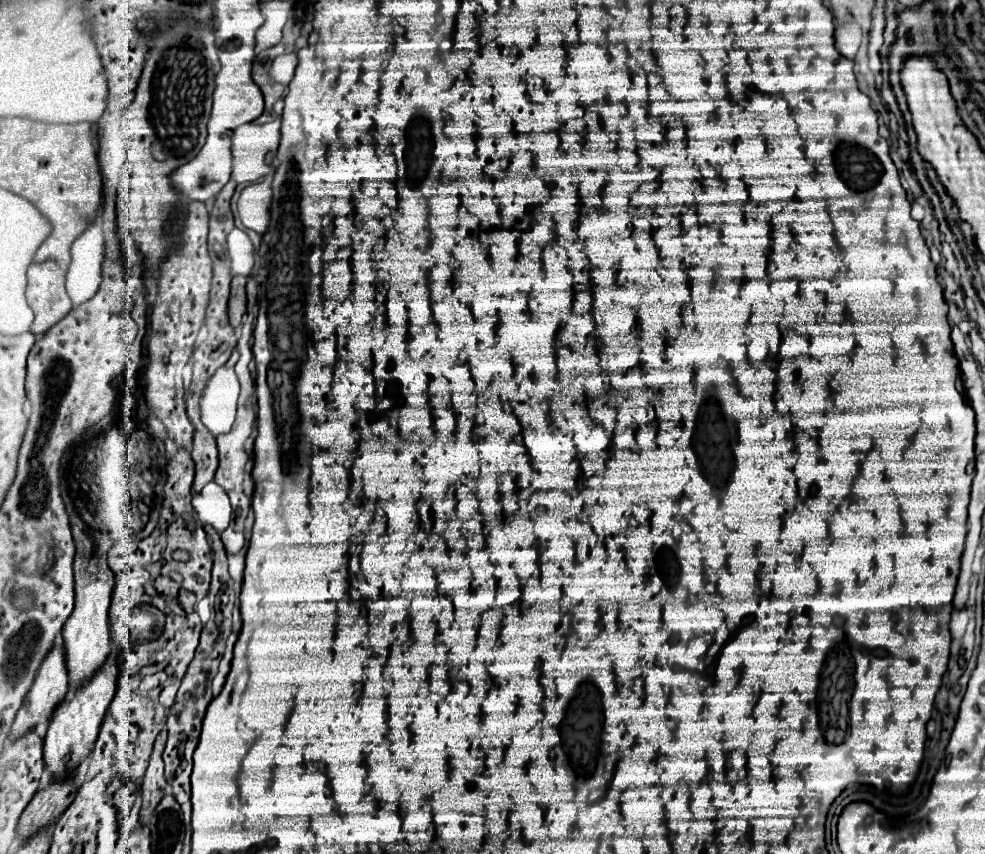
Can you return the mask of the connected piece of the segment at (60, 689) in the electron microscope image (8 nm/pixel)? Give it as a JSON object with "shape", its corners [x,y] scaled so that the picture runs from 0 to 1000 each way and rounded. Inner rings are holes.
{"shape":[[[61,748],[55,751],[53,760],[45,769],[41,783],[37,786],[35,800],[24,816],[22,828],[16,835],[10,865],[20,863],[20,858],[30,856],[41,840],[49,842],[49,835],[53,835],[53,826],[65,816],[69,809],[69,788],[67,788],[67,774],[65,774],[65,755]]]}

